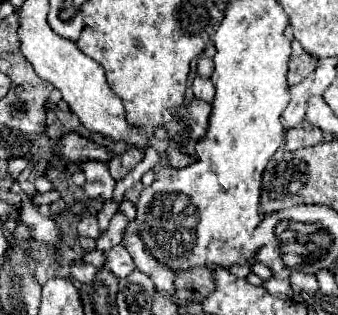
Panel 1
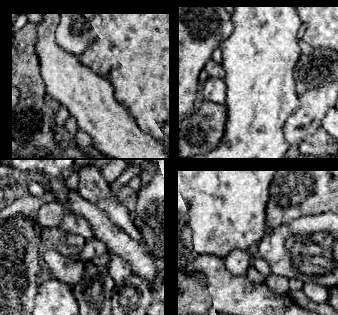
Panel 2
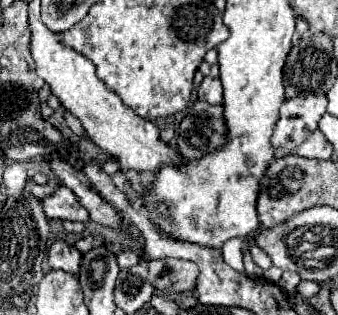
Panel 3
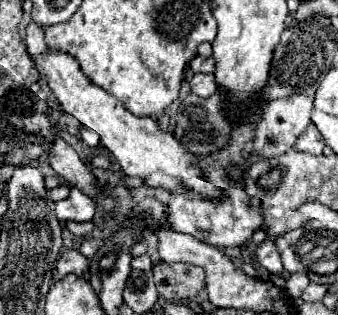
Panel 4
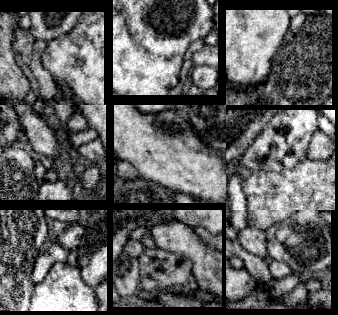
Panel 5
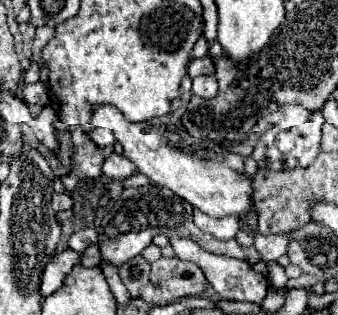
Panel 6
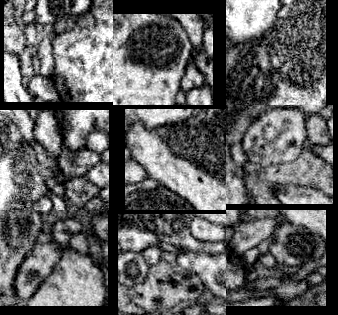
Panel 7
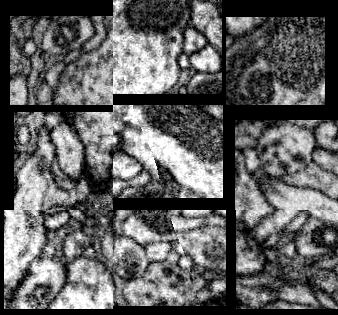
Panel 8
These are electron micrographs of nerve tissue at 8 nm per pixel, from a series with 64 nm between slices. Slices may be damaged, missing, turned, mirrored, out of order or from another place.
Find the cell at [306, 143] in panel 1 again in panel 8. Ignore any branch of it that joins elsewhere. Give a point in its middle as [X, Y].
[327, 135]

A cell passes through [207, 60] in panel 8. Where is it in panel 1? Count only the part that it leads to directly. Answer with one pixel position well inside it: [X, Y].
[203, 88]

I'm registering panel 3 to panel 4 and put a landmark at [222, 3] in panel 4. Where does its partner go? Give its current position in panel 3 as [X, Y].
[231, 7]

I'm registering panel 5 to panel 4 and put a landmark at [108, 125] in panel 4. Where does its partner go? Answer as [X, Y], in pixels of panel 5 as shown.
[118, 122]

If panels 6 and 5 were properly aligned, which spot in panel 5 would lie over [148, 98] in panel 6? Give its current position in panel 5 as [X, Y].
[149, 87]

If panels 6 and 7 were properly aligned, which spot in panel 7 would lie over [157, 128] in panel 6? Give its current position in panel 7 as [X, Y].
[178, 131]

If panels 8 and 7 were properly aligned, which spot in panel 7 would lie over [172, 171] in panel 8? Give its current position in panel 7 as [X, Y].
[191, 198]

